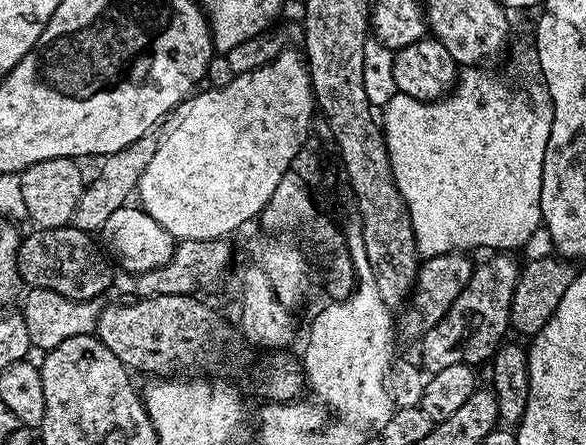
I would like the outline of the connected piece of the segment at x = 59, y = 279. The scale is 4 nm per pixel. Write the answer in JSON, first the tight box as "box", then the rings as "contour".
{"box":[20,225,112,301],"contour":[[[75,225],[62,228],[40,229],[23,238],[20,247],[21,280],[31,288],[52,290],[74,301],[92,301],[102,297],[112,283],[112,267],[101,247],[94,241],[91,232],[80,230]]]}

